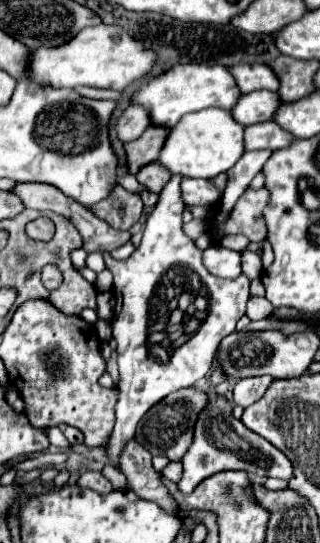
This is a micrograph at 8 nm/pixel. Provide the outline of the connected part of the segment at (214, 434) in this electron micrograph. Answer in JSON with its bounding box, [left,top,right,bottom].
[177,394,291,494]

